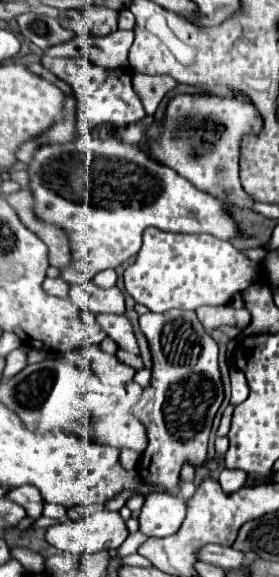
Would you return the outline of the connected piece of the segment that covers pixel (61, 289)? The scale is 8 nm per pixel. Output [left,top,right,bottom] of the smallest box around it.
[43,277,69,297]

